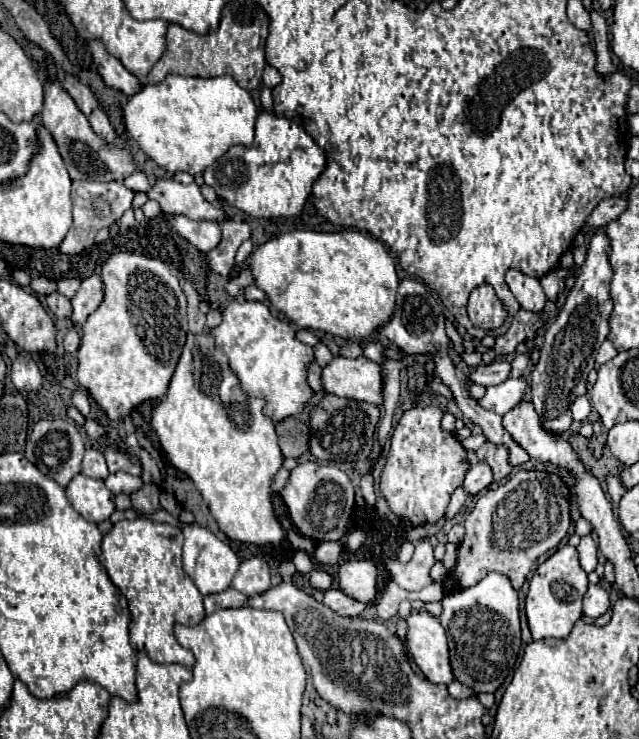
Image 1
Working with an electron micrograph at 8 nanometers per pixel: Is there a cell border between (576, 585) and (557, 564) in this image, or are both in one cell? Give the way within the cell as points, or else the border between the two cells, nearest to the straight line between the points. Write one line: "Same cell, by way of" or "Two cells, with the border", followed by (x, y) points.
Same cell, by way of (571, 578)

